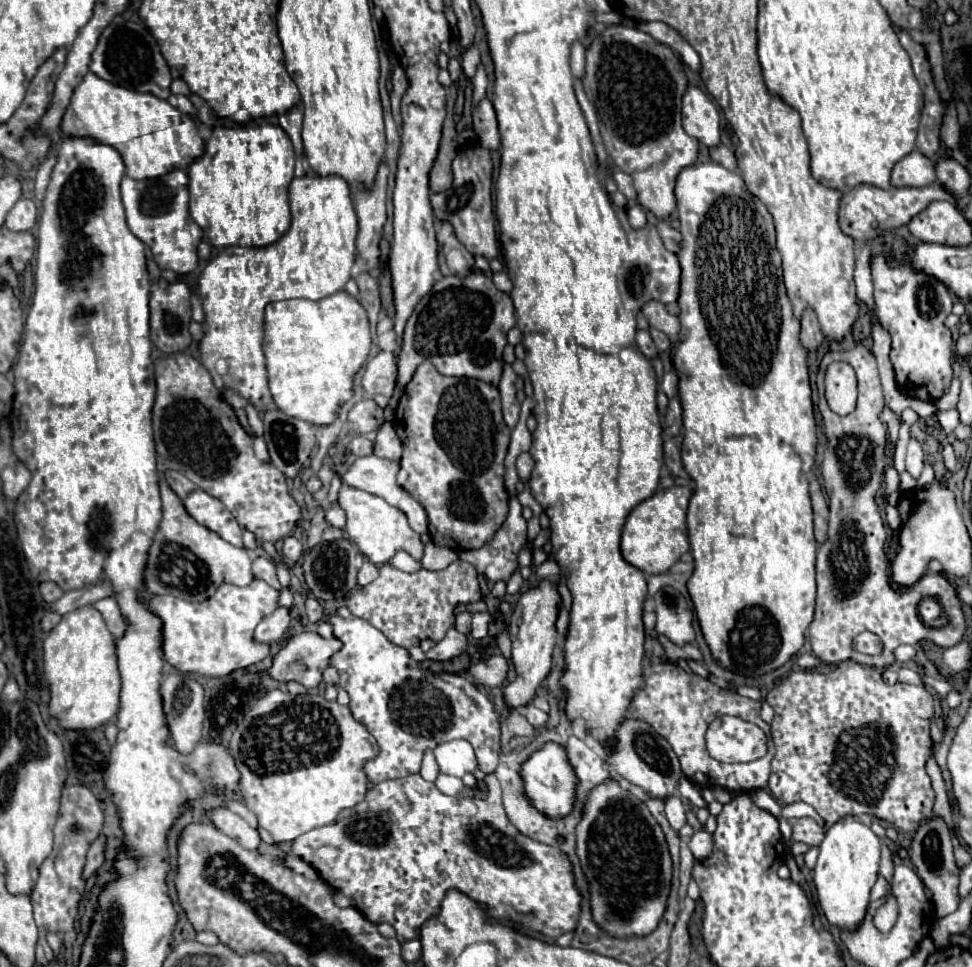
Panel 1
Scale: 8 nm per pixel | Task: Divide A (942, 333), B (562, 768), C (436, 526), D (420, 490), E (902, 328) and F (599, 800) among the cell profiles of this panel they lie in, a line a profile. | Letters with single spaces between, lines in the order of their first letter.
A E
B
C D
F

